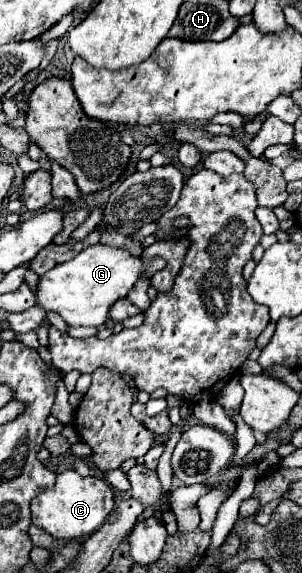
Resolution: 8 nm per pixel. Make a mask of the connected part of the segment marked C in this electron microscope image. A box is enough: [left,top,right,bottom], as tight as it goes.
[31,470,113,540]

